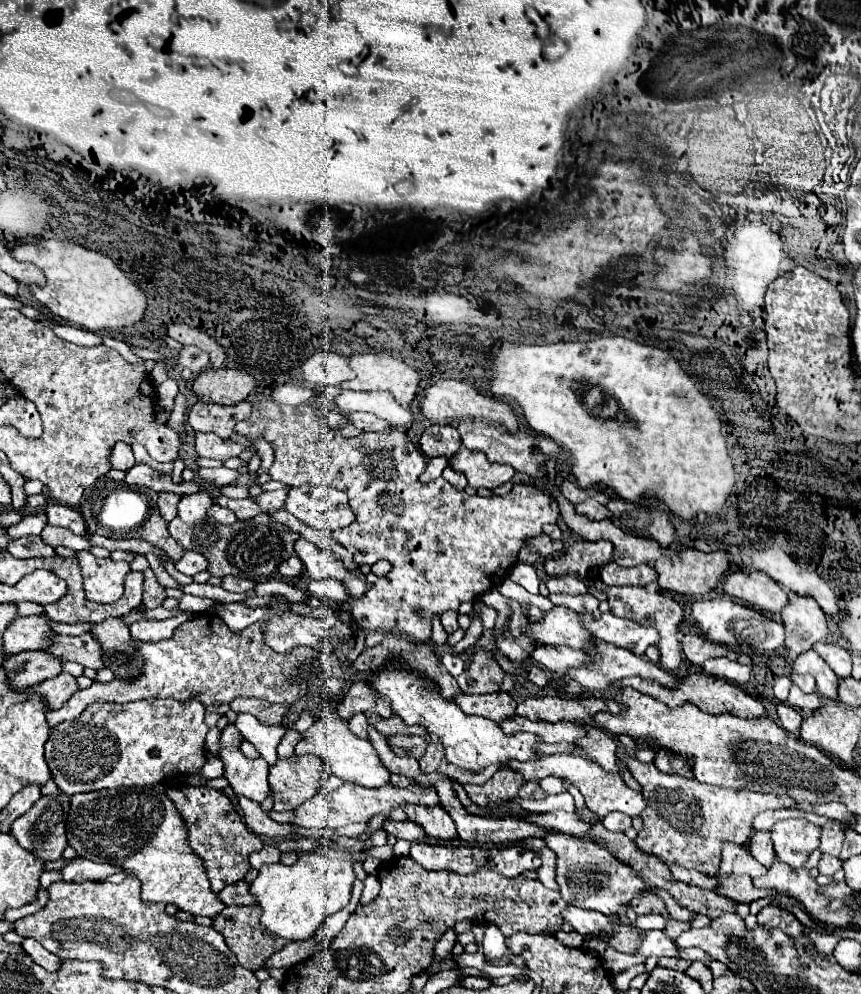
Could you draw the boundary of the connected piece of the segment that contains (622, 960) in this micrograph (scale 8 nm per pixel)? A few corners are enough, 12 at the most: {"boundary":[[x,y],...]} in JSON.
{"boundary":[[606,948],[604,966],[618,974],[634,964],[640,956],[620,954]]}

